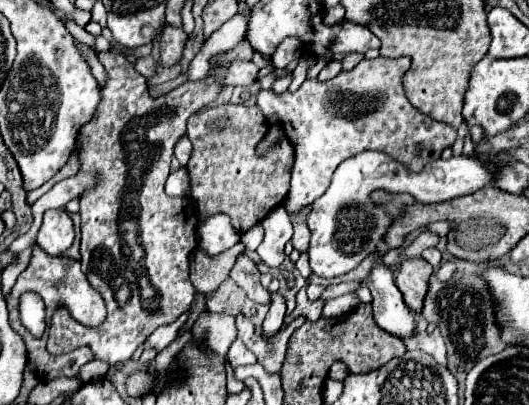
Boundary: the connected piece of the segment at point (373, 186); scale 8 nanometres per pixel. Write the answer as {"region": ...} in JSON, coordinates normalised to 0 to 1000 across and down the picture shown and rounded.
{"region":[[[682,375],[652,395],[633,420],[618,474],[588,504],[577,543],[580,563],[588,568],[588,667],[607,686],[633,686],[656,677],[698,627],[709,627],[716,617],[743,548],[743,538],[701,494],[701,479],[716,464],[735,479],[777,479],[796,504],[826,504],[902,474],[928,449],[932,420],[909,390],[860,385],[853,395],[826,395],[784,430],[777,420],[766,420],[758,400],[735,390],[724,375]]]}

